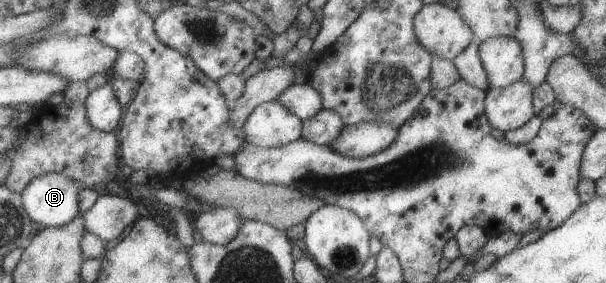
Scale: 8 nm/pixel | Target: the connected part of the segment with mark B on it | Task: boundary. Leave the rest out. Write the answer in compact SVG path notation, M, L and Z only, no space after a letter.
M57 173L38 174L20 192L23 210L44 227L67 224L77 213L78 182Z

